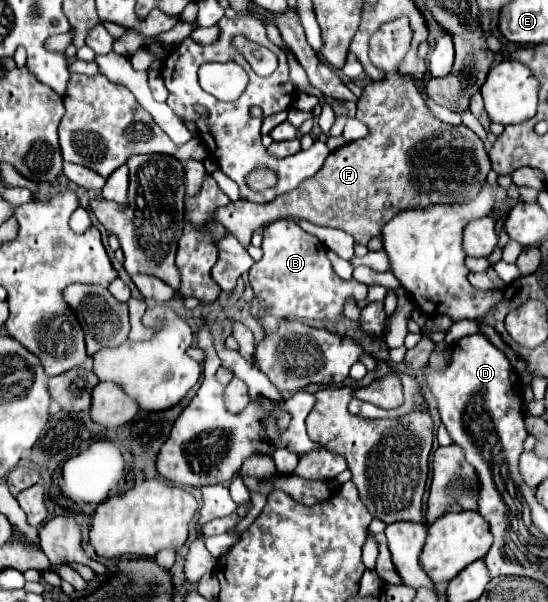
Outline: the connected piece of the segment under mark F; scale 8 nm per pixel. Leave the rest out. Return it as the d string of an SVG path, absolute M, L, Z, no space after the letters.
M406 18L392 20L384 24L372 38L370 38L370 60L374 66L382 68L386 72L386 80L372 82L364 88L360 100L358 100L358 114L356 118L368 126L368 136L360 138L356 142L344 144L342 148L334 150L326 164L322 166L322 172L318 176L312 176L310 180L304 180L294 192L278 196L278 200L270 204L254 204L248 200L230 202L226 208L218 208L214 218L232 232L242 246L250 244L250 238L254 230L278 220L278 218L304 218L318 226L334 226L338 230L348 232L356 244L368 244L370 238L380 236L384 224L388 224L398 212L408 208L424 208L428 204L438 202L460 202L460 200L472 200L484 186L486 176L490 172L490 158L482 144L482 140L466 126L452 126L446 124L430 114L430 110L424 106L424 98L412 78L400 76L396 72L400 60L406 56L410 48L412 30L408 26Z

